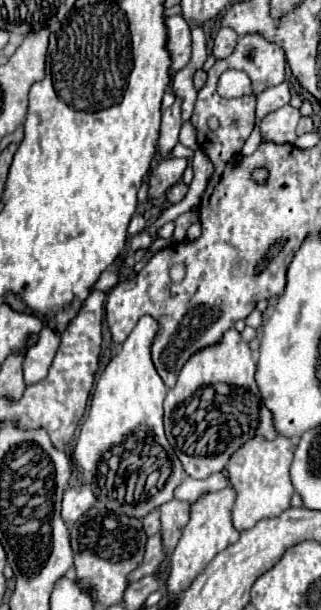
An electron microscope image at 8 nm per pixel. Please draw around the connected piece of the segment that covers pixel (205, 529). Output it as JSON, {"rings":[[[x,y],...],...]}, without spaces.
{"rings":[[[228,486],[220,492],[202,494],[192,504],[190,522],[186,524],[186,528],[182,532],[182,538],[180,538],[174,554],[172,554],[170,574],[168,574],[168,580],[166,580],[166,592],[176,594],[176,592],[184,592],[184,588],[190,588],[192,580],[196,580],[196,576],[214,560],[214,556],[240,538],[240,534],[234,530],[232,518],[230,518],[234,502],[236,502],[236,490],[232,486]]]}

